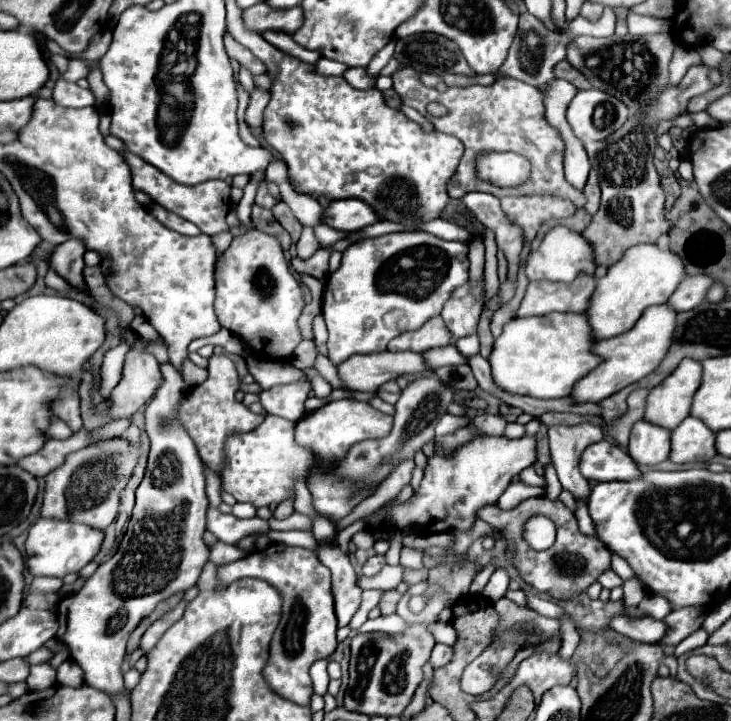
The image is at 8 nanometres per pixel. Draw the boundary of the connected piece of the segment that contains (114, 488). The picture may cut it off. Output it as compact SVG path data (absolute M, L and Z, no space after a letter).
M126 439L102 441L100 445L90 445L70 453L62 467L46 475L42 517L70 519L104 531L118 515L120 491L132 475L138 453L138 447L132 447Z

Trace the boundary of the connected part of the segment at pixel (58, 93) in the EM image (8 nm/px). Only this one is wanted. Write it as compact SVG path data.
M64 79L56 81L54 101L62 107L90 107L96 105L96 99L90 89L80 89L76 83L68 83Z

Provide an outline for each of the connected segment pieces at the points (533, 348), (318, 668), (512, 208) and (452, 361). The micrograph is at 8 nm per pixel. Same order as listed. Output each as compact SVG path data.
M550 313L542 317L512 319L494 341L494 351L490 355L492 375L496 385L508 393L538 399L568 397L572 387L602 363L602 357L592 351L592 345L594 337L586 313Z
M320 659L312 665L310 669L310 677L314 681L314 693L316 695L326 695L326 689L328 689L328 673L326 673L326 665L328 661L326 659Z
M504 197L502 211L522 229L524 245L530 245L542 223L548 219L564 219L576 213L570 201L558 197Z
M448 345L448 347L438 347L438 349L430 349L426 353L422 353L430 371L436 371L442 365L464 365L468 363L468 359L464 355L458 353L456 347Z

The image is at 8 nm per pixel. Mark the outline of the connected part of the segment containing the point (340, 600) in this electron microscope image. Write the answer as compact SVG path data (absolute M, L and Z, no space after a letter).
M338 541L318 543L316 555L332 571L332 593L334 593L338 627L344 627L350 623L362 601L362 589L356 585L354 567L348 555L338 545Z

